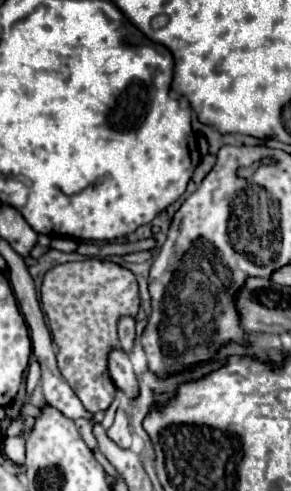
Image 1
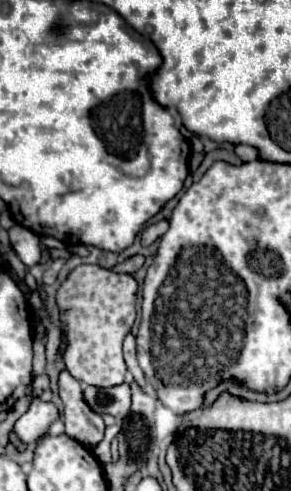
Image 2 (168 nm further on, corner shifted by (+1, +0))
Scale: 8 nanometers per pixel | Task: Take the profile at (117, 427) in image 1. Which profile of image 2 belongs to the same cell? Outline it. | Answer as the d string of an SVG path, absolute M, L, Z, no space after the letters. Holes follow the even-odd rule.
M123 382L119 386L111 388L97 388L97 386L85 386L83 388L83 398L87 398L87 404L93 406L95 402L95 412L105 412L111 416L127 416L129 406L131 406L131 384Z

